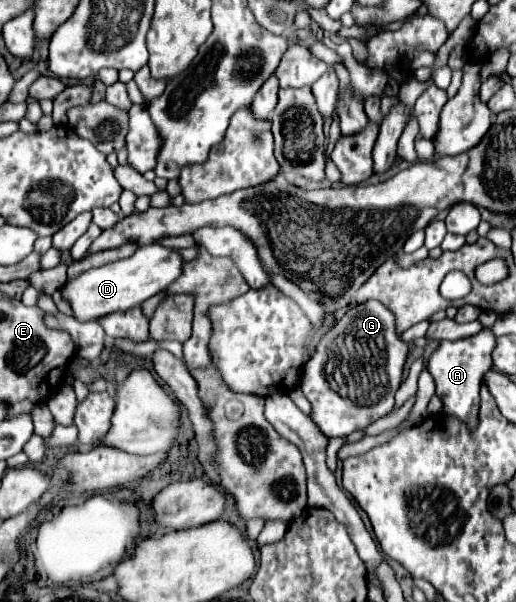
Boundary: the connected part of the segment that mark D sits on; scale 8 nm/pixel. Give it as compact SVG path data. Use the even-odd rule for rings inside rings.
M160 243L142 245L132 257L102 265L98 269L90 269L62 285L60 291L70 301L74 317L78 321L96 321L108 313L126 311L136 305L142 305L146 299L166 291L170 283L180 277L182 263L184 259L176 249L164 247Z

